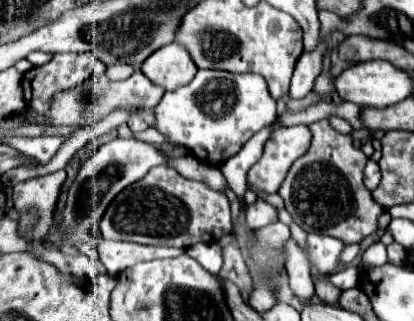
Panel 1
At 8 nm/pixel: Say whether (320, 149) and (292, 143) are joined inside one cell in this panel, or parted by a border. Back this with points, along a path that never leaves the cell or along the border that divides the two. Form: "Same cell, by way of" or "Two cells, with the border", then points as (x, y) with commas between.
Two cells, with the border (277, 194), (289, 168), (310, 148), (312, 132), (308, 126)

